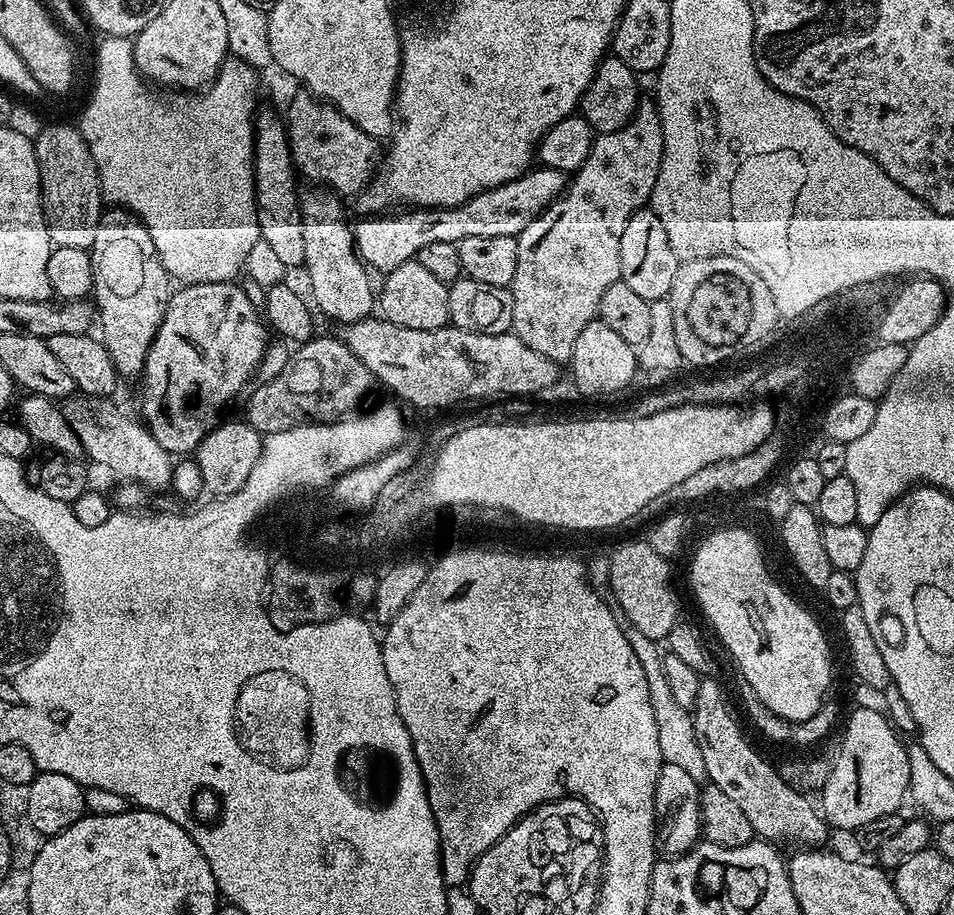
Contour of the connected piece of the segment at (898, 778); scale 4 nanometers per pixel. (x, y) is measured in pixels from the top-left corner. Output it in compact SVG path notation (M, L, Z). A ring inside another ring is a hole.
M853 707L844 724L840 753L835 754L830 776L819 793L822 815L833 829L867 829L875 820L899 813L900 803L909 795L908 748L884 712Z

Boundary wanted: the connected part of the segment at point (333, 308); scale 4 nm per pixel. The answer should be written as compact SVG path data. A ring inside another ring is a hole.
M316 191L320 192L308 192L305 196L303 193L300 200L300 225L306 242L303 271L308 272L308 284L312 287L311 303L340 326L369 319L374 312L374 284L372 288L369 269L356 251L353 225L344 221L344 208L337 193Z

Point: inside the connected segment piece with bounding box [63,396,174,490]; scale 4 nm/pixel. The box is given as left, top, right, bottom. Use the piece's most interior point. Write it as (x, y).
(109, 437)

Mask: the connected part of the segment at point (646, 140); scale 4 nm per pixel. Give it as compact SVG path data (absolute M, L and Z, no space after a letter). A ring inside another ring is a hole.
M641 99L631 122L613 132L601 132L593 139L586 162L582 162L580 169L571 177L564 195L559 196L516 237L518 266L514 269L510 285L514 300L511 331L522 338L530 350L538 350L538 354L561 366L571 361L578 334L586 330L590 321L597 319L602 294L606 294L606 289L614 286L614 282L621 280L622 230L626 230L626 222L630 222L632 215L651 201L663 153L660 115L656 113L651 99Z

